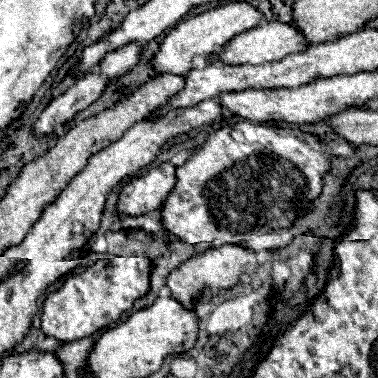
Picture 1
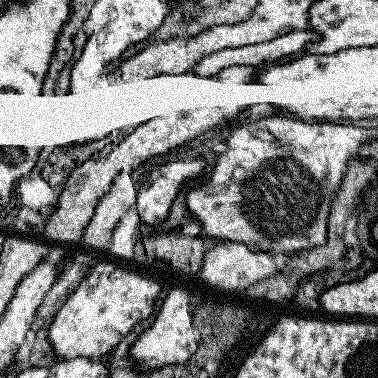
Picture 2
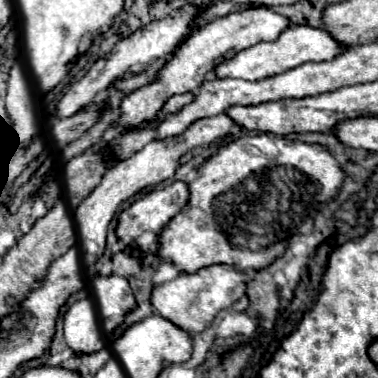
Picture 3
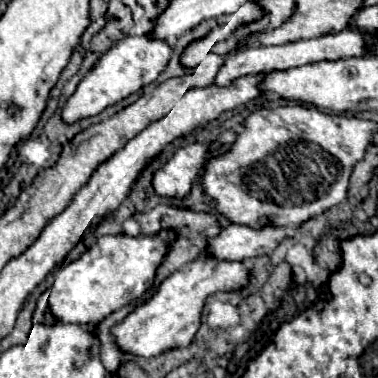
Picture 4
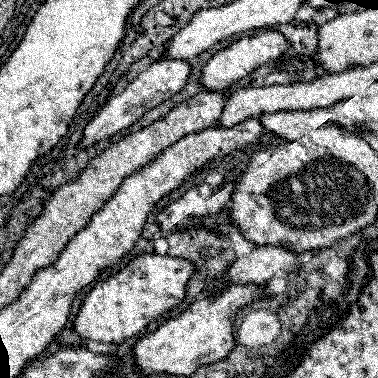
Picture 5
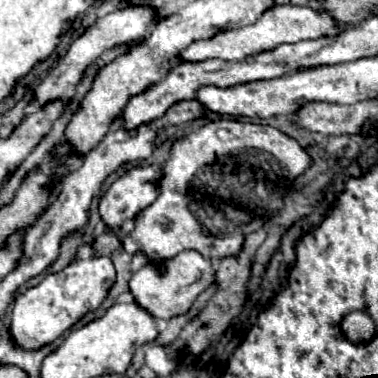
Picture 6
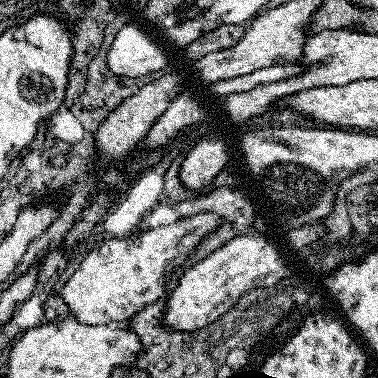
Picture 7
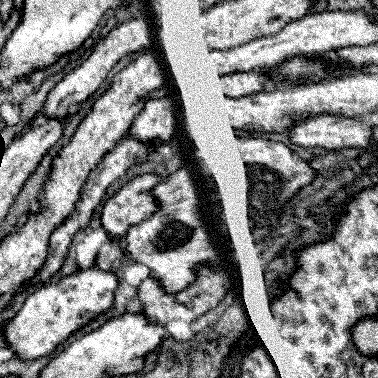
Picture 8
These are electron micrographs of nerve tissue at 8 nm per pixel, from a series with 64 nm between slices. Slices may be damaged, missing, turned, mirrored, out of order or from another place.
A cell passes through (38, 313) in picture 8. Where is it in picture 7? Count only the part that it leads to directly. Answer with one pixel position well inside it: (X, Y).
(119, 277)

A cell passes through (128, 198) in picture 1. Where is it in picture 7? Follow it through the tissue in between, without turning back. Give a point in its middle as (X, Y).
(205, 161)

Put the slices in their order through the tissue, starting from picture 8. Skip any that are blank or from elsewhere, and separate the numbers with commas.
8, 6, 3, 1, 5, 4, 2, 7

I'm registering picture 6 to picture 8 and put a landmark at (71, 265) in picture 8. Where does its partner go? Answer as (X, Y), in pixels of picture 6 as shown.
(56, 262)

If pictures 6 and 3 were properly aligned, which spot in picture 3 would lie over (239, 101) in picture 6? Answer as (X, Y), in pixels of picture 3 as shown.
(261, 121)

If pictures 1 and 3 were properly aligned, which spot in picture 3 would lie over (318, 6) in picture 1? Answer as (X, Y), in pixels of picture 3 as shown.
(337, 12)

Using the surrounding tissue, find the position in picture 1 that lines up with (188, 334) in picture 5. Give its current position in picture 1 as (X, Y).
(157, 328)

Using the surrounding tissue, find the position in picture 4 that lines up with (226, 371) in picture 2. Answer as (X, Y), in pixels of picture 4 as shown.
(236, 370)

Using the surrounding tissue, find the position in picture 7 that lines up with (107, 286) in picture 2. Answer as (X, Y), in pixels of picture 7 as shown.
(112, 263)

